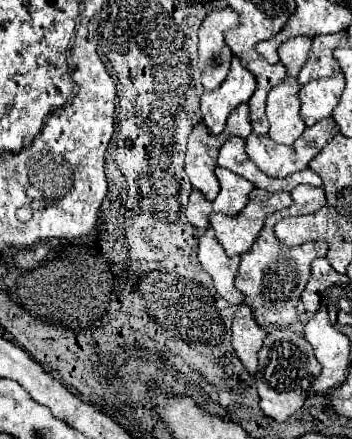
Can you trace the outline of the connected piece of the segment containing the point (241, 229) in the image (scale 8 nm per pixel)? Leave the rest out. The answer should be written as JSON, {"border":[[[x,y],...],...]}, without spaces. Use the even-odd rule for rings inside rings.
{"border":[[[255,188],[243,212],[239,212],[237,216],[213,214],[211,228],[215,230],[217,240],[221,242],[227,256],[241,256],[259,236],[265,216],[269,212],[273,214],[283,208],[289,208],[291,202],[291,194],[287,192],[265,192]]]}

